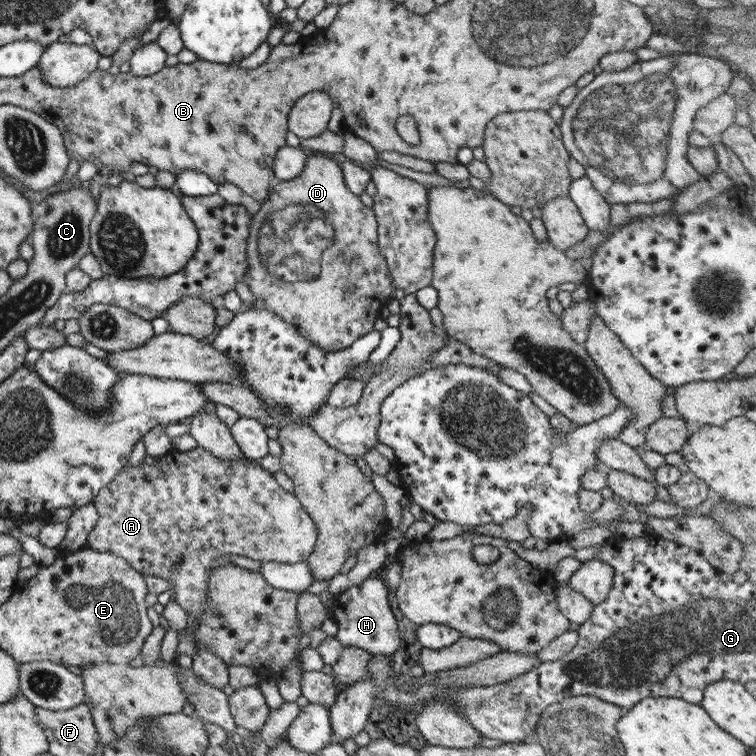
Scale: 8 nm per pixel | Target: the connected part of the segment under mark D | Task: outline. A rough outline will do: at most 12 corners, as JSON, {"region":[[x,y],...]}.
{"region":[[310,155],[244,202],[246,282],[330,353],[394,297],[375,212]]}

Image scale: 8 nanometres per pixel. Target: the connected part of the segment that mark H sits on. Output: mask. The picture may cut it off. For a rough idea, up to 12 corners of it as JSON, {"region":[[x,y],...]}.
{"region":[[376,574],[331,610],[343,647],[392,655],[400,630]]}

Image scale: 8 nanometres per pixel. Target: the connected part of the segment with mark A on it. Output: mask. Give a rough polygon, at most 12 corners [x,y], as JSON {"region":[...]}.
{"region":[[171,448],[93,498],[86,547],[209,606],[214,562],[308,560],[317,526],[250,459]]}

